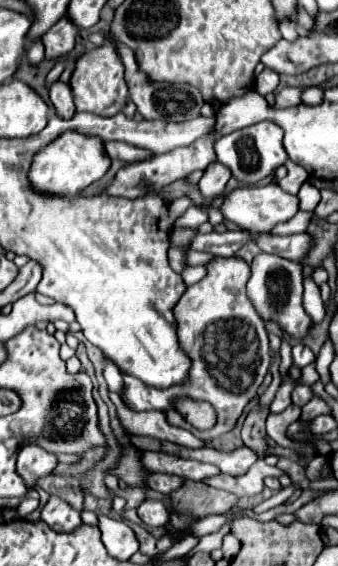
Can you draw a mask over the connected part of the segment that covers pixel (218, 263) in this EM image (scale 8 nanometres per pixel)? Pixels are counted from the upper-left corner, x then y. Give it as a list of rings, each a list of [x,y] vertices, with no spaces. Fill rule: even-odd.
[[[231,256],[231,258],[213,258],[207,264],[207,274],[203,280],[199,280],[193,286],[187,286],[187,290],[183,292],[181,300],[175,306],[175,318],[177,318],[177,332],[179,332],[179,342],[183,344],[183,350],[189,352],[193,366],[191,366],[191,384],[183,384],[183,388],[167,388],[167,390],[157,390],[157,388],[147,388],[145,384],[139,384],[139,380],[131,380],[131,376],[123,376],[125,380],[125,388],[123,388],[123,402],[127,402],[133,410],[161,410],[167,416],[167,422],[171,426],[179,426],[179,428],[187,428],[191,430],[197,438],[217,438],[225,432],[229,432],[239,414],[243,412],[243,408],[247,406],[249,400],[255,398],[267,370],[271,364],[271,354],[269,354],[269,338],[267,338],[267,330],[263,320],[259,318],[259,314],[255,312],[255,308],[251,306],[251,300],[245,294],[245,282],[249,276],[249,264],[243,258]],[[177,398],[193,398],[193,400],[203,400],[209,402],[215,408],[217,414],[217,422],[213,428],[209,430],[197,430],[195,426],[191,426],[173,406],[173,402]]]

